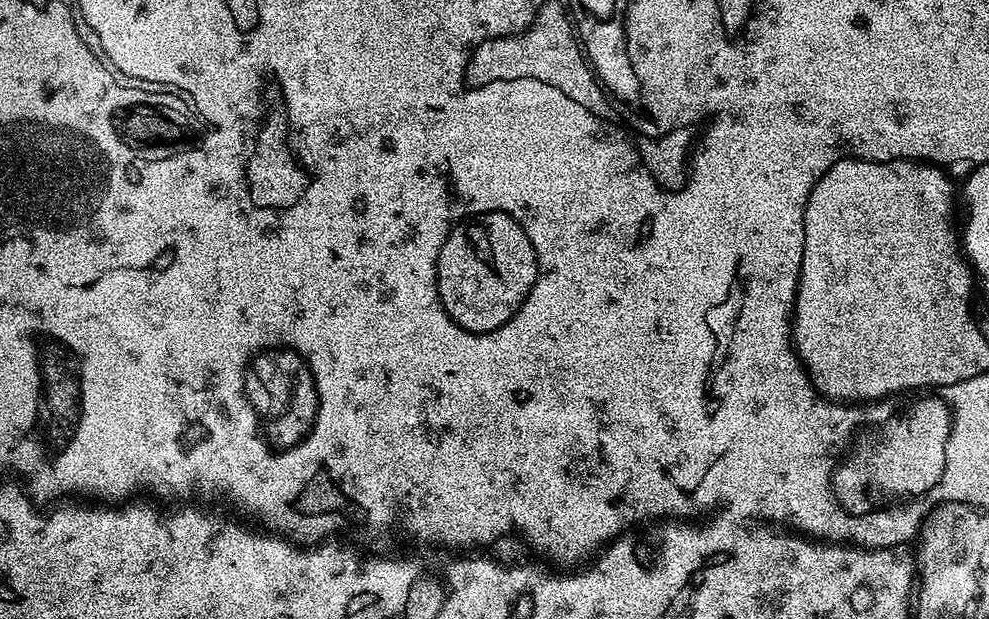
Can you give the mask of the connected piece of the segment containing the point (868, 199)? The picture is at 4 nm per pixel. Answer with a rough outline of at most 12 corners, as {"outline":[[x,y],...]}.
{"outline":[[840,160],[810,190],[792,342],[841,402],[939,390],[958,188]]}

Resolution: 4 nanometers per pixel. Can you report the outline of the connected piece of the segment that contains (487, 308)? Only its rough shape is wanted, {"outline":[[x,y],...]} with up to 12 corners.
{"outline":[[504,212],[448,231],[436,289],[455,324],[493,332],[539,274]]}

